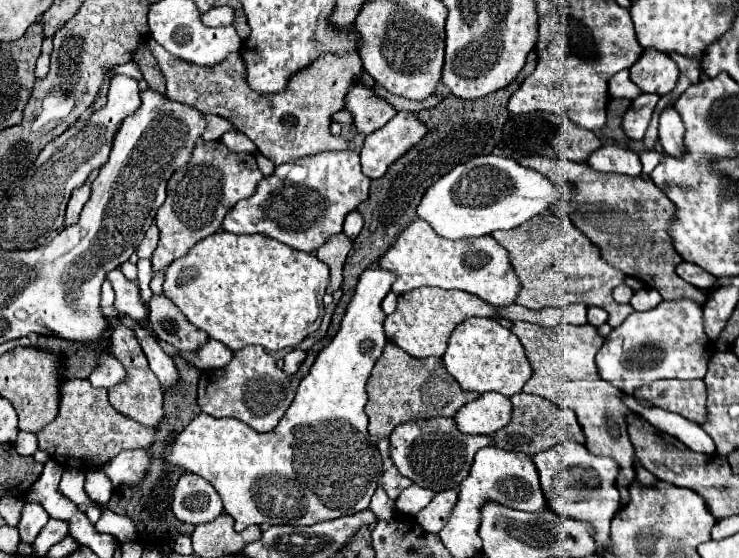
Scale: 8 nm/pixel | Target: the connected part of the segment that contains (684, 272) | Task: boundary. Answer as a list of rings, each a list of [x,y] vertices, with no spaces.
[[[680,263],[678,267],[676,267],[676,273],[684,279],[684,281],[688,281],[688,283],[692,283],[694,287],[698,287],[698,289],[702,289],[702,291],[710,291],[712,289],[712,285],[716,283],[716,277],[712,277],[712,275],[708,275],[706,271],[702,271],[700,267],[696,267],[696,265],[690,265],[690,263]]]

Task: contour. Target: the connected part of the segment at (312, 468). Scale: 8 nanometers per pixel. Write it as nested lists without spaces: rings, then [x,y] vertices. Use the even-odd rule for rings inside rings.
[[[366,269],[360,275],[356,293],[342,317],[340,329],[334,339],[318,353],[310,373],[300,381],[296,399],[288,407],[278,427],[270,433],[258,433],[238,419],[214,419],[206,413],[194,417],[184,431],[176,437],[165,453],[164,460],[172,465],[182,465],[186,471],[204,477],[224,501],[226,513],[234,519],[234,529],[244,531],[250,525],[314,525],[344,515],[354,515],[368,509],[370,499],[380,485],[382,477],[382,455],[376,455],[376,441],[368,435],[366,405],[366,379],[382,349],[386,345],[384,319],[380,303],[390,293],[394,275],[388,271]]]

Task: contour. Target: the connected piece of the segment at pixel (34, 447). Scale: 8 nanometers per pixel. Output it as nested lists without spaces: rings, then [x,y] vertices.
[[[20,431],[16,441],[14,441],[14,447],[20,455],[34,455],[38,451],[38,441],[36,441],[36,435],[34,433],[26,433],[26,431]]]

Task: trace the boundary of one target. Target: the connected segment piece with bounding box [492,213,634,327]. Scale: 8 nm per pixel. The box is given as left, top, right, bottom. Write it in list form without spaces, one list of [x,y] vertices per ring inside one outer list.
[[[544,213],[516,229],[496,231],[492,237],[508,251],[510,265],[520,279],[520,293],[514,303],[536,311],[582,301],[604,309],[610,327],[622,325],[622,321],[634,311],[632,305],[620,305],[612,299],[612,289],[620,285],[626,275],[608,265],[600,257],[600,249],[594,247],[572,223],[564,223],[558,217],[552,217],[552,213]]]

